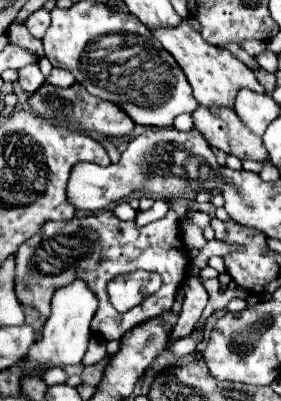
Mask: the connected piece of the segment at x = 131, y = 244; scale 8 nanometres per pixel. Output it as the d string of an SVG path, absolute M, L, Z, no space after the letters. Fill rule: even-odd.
M174 208L162 220L150 222L146 226L136 226L136 222L122 222L110 210L100 214L90 214L82 218L72 218L68 222L46 222L38 234L26 240L18 248L16 256L16 296L20 304L36 308L40 314L50 314L50 300L56 288L68 286L74 280L84 280L92 292L98 296L98 310L92 320L92 334L104 340L120 340L126 332L162 316L174 304L176 290L188 276L188 256L180 236L180 218ZM102 238L102 248L100 248ZM139 269L152 270L162 276L162 286L156 296L146 298L140 306L130 312L118 312L112 308L106 284L110 278Z

